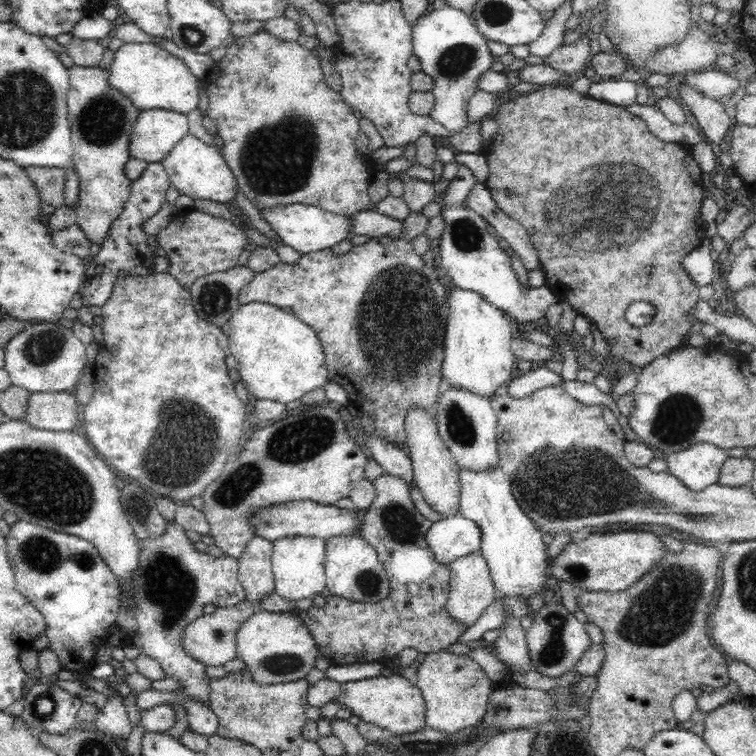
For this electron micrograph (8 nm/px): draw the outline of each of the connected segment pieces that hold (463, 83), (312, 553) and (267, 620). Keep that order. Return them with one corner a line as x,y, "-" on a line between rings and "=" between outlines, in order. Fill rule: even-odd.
444,6
420,16
412,27
413,54
420,60
421,72
432,78
434,108
430,116
449,130
460,132
466,126
466,108
470,96
479,91
482,74
491,70
494,56
486,39
477,31
469,16
456,8
=
286,536
272,542
271,555
274,577
273,592
280,598
296,604
304,598
314,598
326,590
325,541
315,536
=
255,611
236,635
236,658
244,662
256,684
280,684
304,679
314,668
319,650
308,627
290,612

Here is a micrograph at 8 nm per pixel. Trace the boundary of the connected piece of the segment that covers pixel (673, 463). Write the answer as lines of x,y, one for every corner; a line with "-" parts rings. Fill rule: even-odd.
710,443
696,444
665,458
668,472
694,493
717,484
721,468
728,460
724,451

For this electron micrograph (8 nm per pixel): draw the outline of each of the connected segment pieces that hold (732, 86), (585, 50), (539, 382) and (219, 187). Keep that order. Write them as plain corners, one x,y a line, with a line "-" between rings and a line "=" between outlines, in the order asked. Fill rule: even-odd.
709,68
705,71
696,71
683,75
685,85
702,93
706,98
718,100
722,96
732,95
740,88
740,81
731,74
719,71
717,68
=
586,32
576,42
569,45
561,45
550,56
544,58
544,65
548,65
557,72
575,77
579,75
590,56
590,32
=
538,367
522,377
514,378
507,383
507,394
512,398
524,398
546,386
561,386
561,375
550,371
546,367
=
186,133
161,160
170,177
171,185
190,198
204,198
214,202
230,202
238,190
237,180
227,165
223,153
215,145
206,145
191,133

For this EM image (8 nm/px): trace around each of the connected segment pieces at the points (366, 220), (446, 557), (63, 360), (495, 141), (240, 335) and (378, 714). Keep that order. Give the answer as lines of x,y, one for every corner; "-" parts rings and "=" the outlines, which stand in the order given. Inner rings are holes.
366,210
354,214
352,222
350,222
350,238
368,236
379,239
382,236
393,236
396,239
400,239
402,233
402,221
390,219
390,216
384,216
377,210
=
461,512
433,522
425,536
436,562
448,567
458,558
480,551
478,525
=
58,322
26,324
5,347
3,367
8,371
11,384
29,393
72,391
86,364
84,344
74,336
72,329
=
546,86
538,92
529,92
498,108
494,118
498,121
499,131
489,142
484,150
488,164
488,179
484,182
488,187
494,202
500,210
503,210
513,220
516,220
529,234
532,246
538,251
540,268
545,274
545,285
554,293
558,302
565,300
579,313
590,318
604,335
604,339
610,347
611,354
617,358
624,358
634,367
643,369
655,358
672,352
674,347
684,344
686,336
696,330
695,318
691,316
691,310
699,299
699,288
681,266
684,256
688,256
692,250
700,246
705,238
707,223
700,214
703,198
702,171
698,163
693,159
690,148
679,143
662,142
649,132
647,124
635,114
628,112
624,107
618,107
610,103
599,101
590,96
580,95
570,86
-
644,300
655,306
655,315
651,323
635,327
630,325
624,317
626,308
632,302
=
249,302
241,305
226,324
230,352
238,362
237,371
241,382
248,390
251,399
272,400
284,405
301,400
306,392
324,388
329,382
329,370
325,363
324,349
316,331
302,322
286,307
274,306
265,302
=
398,674
388,677
364,678
357,681
338,683
332,679
323,678
314,684
309,684
307,704
322,708
329,702
340,703
341,708
348,708
351,714
358,716
364,722
380,726
385,733
406,734
423,729
425,726
426,702
416,684

